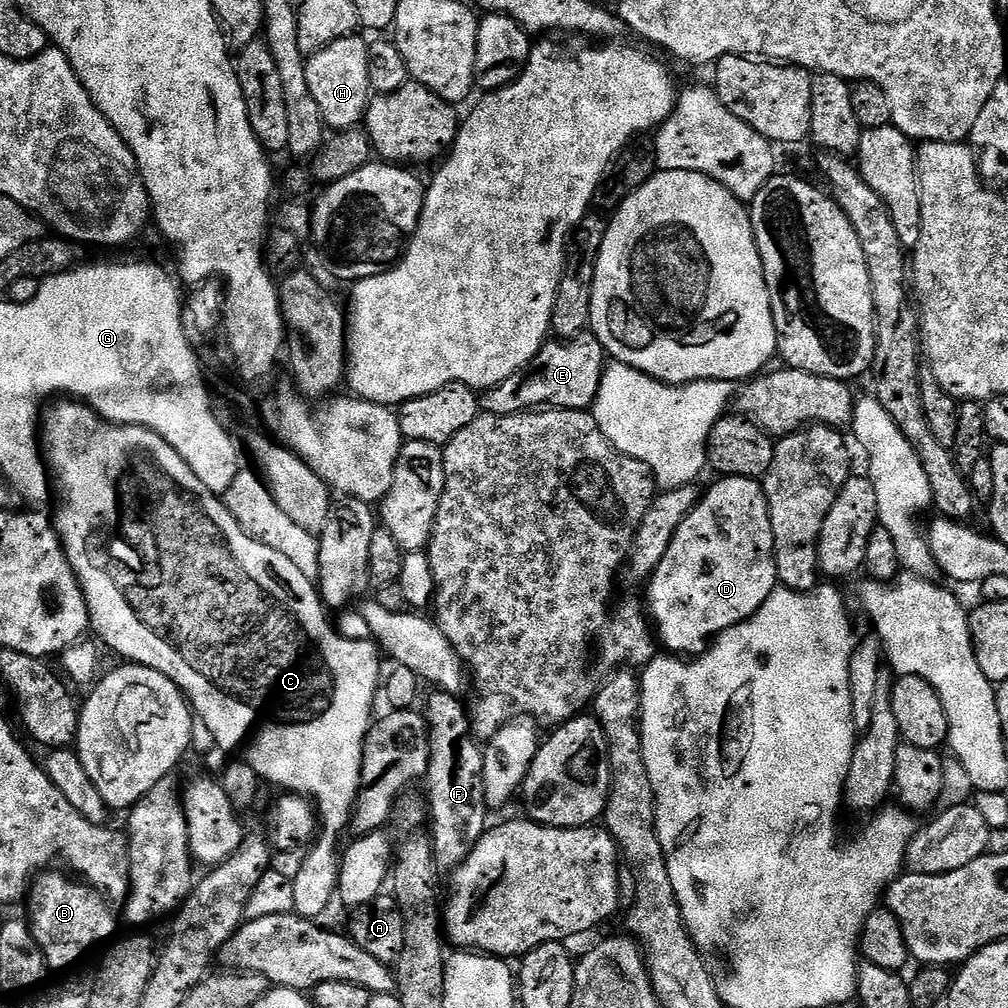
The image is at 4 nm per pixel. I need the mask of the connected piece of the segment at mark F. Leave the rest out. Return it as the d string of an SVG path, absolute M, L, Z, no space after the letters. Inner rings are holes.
M429 691L428 705L422 708L422 715L428 722L428 745L430 746L430 762L428 763L428 808L426 816L432 820L432 849L434 862L441 873L451 874L458 865L474 850L477 842L483 838L486 825L489 823L490 809L484 803L484 787L482 786L482 766L484 765L484 749L481 741L472 735L472 722L467 707L459 704L457 697L450 692Z

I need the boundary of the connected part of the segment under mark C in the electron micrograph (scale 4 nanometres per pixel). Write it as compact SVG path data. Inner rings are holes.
M60 398L55 402L49 403L42 412L42 455L50 469L51 479L54 481L54 504L56 500L56 512L54 511L54 523L56 526L56 533L60 536L60 545L64 548L66 558L72 567L72 573L76 575L76 580L80 583L80 589L84 591L84 597L88 603L88 615L90 617L90 628L93 633L97 632L100 635L99 643L105 644L108 648L113 648L118 655L124 656L125 661L133 664L141 664L147 668L158 670L162 674L166 674L166 678L170 678L175 682L180 691L184 693L193 713L198 717L199 723L203 727L208 728L210 734L215 740L215 747L217 749L225 748L228 752L241 752L243 763L249 764L251 768L260 776L261 781L272 784L281 784L284 787L283 791L288 794L295 794L305 798L311 798L314 801L315 811L318 813L318 835L315 837L314 843L307 849L308 857L304 860L304 865L294 873L293 888L294 888L294 908L295 915L303 916L304 919L315 921L316 916L320 916L328 908L328 903L334 900L338 892L338 848L336 852L336 843L340 840L340 835L346 832L346 829L352 823L352 807L356 805L356 797L360 794L360 771L362 770L362 750L364 749L364 739L368 733L370 725L373 723L374 715L372 716L372 703L375 702L376 696L378 700L378 689L382 684L382 671L380 672L380 660L382 661L382 653L375 640L354 641L346 638L337 632L333 621L328 621L329 613L326 611L324 601L320 598L317 585L310 578L298 570L293 562L290 562L285 555L280 554L278 550L271 549L262 541L256 540L251 536L235 520L232 513L229 512L223 501L211 492L205 492L204 487L196 478L194 472L190 470L190 466L186 466L186 462L182 458L182 454L178 454L178 450L174 450L174 446L170 446L168 442L161 438L158 434L154 434L154 430L143 428L142 426L134 426L133 424L112 424L108 420L102 419L93 408L88 407L87 404L74 400L71 398Z

